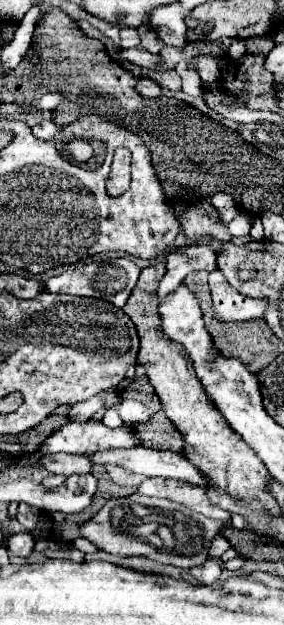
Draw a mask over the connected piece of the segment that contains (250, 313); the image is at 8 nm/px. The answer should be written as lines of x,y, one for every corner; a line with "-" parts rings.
219,269
209,273
209,289
213,303
217,303
217,317
221,321
249,321
249,319
261,319
267,301
243,297
237,293
223,275
219,275

